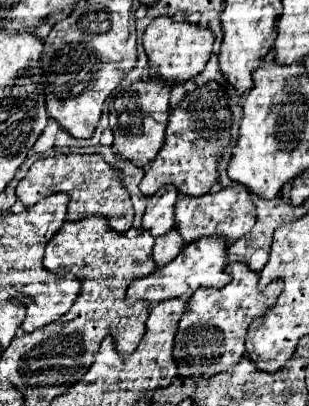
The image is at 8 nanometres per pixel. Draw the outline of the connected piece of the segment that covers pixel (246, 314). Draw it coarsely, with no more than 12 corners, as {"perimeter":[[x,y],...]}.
{"perimeter":[[230,264],[178,322],[178,376],[214,376],[244,356],[246,330],[284,283]]}

